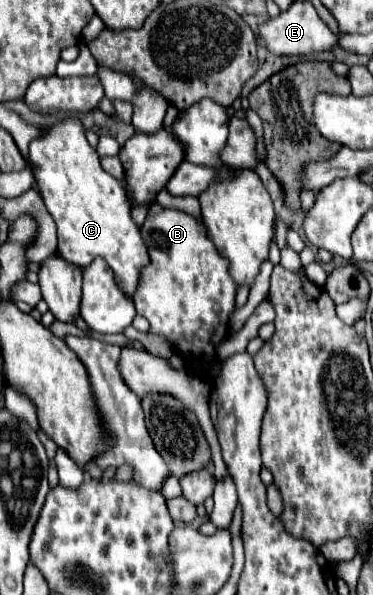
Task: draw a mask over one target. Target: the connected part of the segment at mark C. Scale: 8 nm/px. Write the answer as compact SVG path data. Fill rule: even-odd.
M66 118L58 124L44 128L42 136L34 138L30 142L28 166L34 174L36 188L42 194L42 200L44 200L48 212L52 214L56 226L58 226L58 250L60 250L60 254L68 262L78 264L82 268L86 268L96 256L102 256L108 262L108 266L114 270L118 284L128 294L134 294L136 284L138 284L138 276L140 276L140 268L144 264L148 264L148 252L146 252L144 242L140 238L140 230L130 216L132 202L126 196L122 182L118 178L114 178L112 174L108 174L100 166L100 156L88 144L86 130L84 130L82 122L78 118Z

